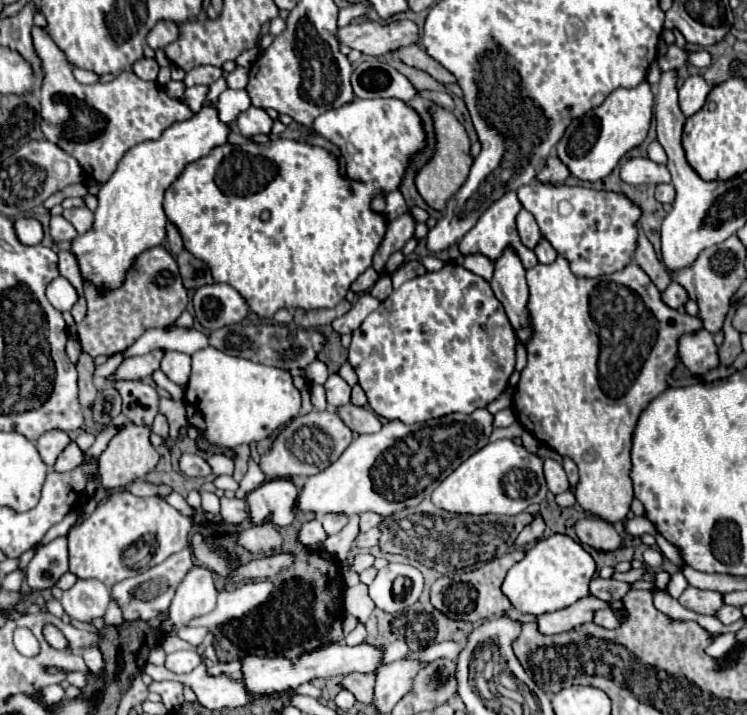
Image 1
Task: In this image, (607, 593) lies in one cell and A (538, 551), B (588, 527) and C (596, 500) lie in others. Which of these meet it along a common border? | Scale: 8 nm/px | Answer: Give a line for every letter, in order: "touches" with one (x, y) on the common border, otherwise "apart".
A: touches (589, 584)
B: apart
C: apart

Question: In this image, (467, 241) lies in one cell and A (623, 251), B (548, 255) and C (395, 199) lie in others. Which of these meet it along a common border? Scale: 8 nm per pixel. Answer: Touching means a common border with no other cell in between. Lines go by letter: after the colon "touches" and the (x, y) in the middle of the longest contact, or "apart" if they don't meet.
A: touches (518, 199)
B: touches (536, 256)
C: apart

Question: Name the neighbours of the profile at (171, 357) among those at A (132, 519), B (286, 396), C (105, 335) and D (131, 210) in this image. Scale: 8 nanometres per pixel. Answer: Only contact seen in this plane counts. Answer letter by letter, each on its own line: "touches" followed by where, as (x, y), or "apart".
A: apart
B: touches (190, 370)
C: apart
D: apart

